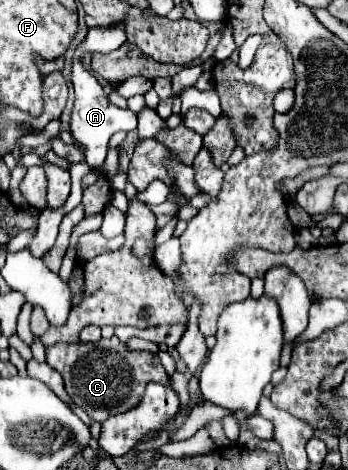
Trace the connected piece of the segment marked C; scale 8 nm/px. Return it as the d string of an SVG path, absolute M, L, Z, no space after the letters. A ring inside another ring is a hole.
M117 337L97 343L57 343L47 347L47 363L65 379L65 389L73 405L81 407L93 421L105 421L111 415L125 413L143 399L149 381L171 387L171 377L165 373L159 357L147 351L129 351Z

